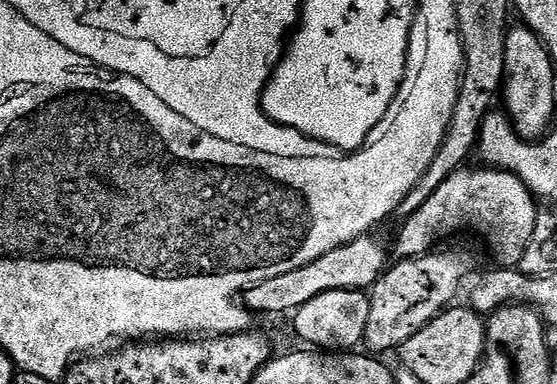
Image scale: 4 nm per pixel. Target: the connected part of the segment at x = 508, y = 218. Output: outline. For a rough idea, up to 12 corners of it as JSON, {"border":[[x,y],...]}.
{"border":[[455,169],[398,226],[396,258],[476,233],[521,263],[540,215],[505,169]]}

